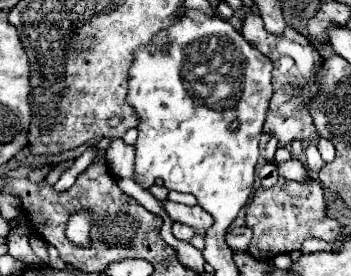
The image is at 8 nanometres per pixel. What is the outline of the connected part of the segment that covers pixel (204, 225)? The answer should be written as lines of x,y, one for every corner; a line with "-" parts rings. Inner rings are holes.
166,200
164,208
168,210
172,220
192,226
196,234
204,236
204,232
212,226
212,216
208,216
200,206
184,206
184,204
176,204
176,202

